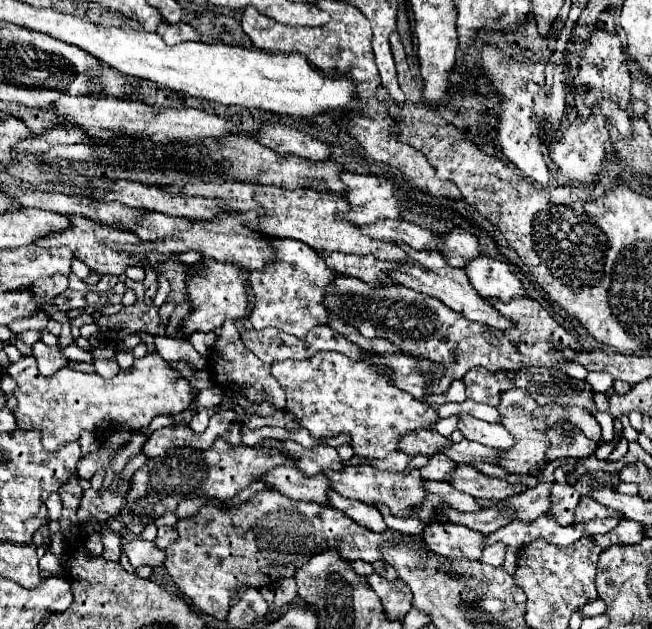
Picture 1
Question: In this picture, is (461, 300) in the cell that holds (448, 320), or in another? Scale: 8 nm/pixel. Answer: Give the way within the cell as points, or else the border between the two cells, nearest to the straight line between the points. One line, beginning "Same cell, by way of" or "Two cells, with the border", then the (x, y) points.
Two cells, with the border (405, 287), (440, 300), (440, 303), (445, 304), (445, 306), (458, 312), (465, 318), (478, 322), (480, 325), (488, 326), (488, 330), (507, 331)

